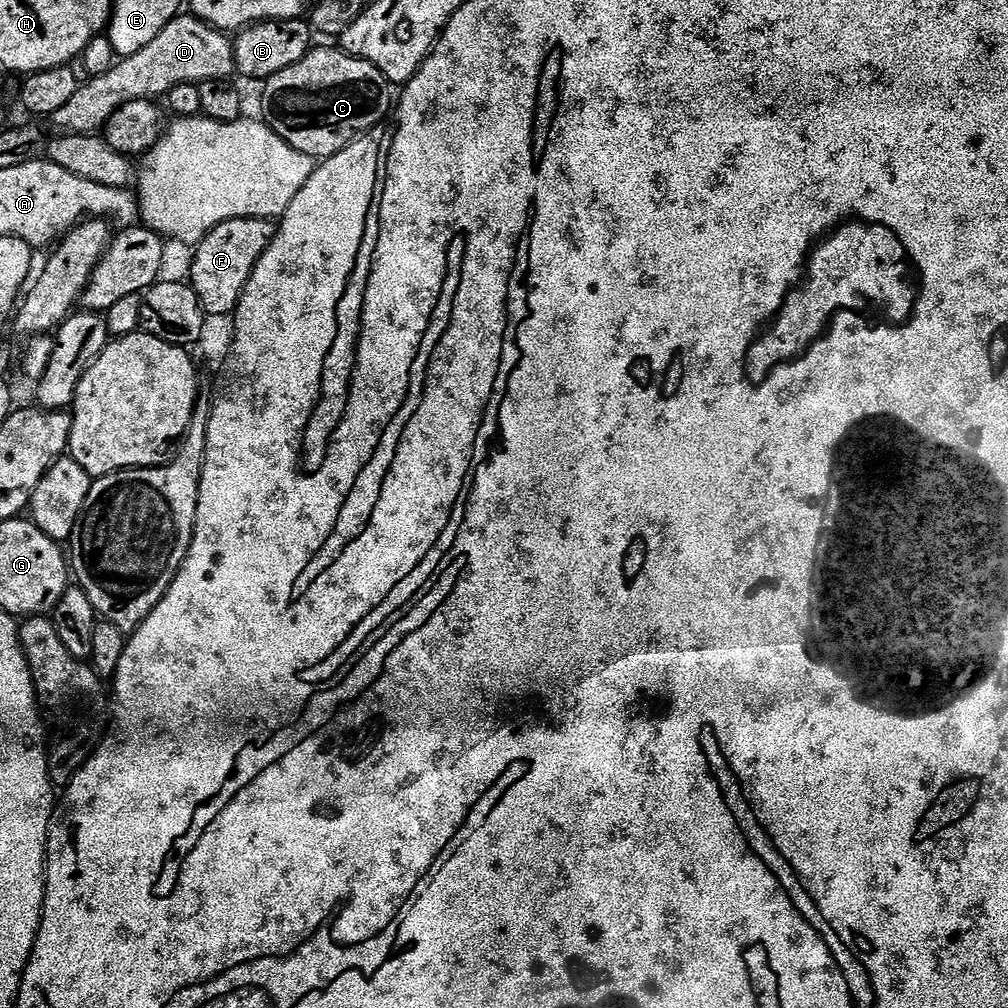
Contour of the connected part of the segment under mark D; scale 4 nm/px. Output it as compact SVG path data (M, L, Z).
M191 14L176 16L164 27L162 34L158 34L154 42L142 46L138 54L117 59L117 64L101 76L85 79L74 98L50 117L51 123L56 123L60 127L57 129L65 133L96 134L114 110L126 106L126 102L167 97L168 91L179 84L201 85L205 80L228 80L236 72L232 46L233 41L225 33L205 20Z

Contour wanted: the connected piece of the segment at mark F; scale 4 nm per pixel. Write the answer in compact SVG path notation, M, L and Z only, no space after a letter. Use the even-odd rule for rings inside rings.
M234 218L214 226L214 230L207 232L203 240L195 245L190 283L198 294L198 302L204 307L205 316L235 313L240 305L242 290L275 233L276 224L272 220Z

